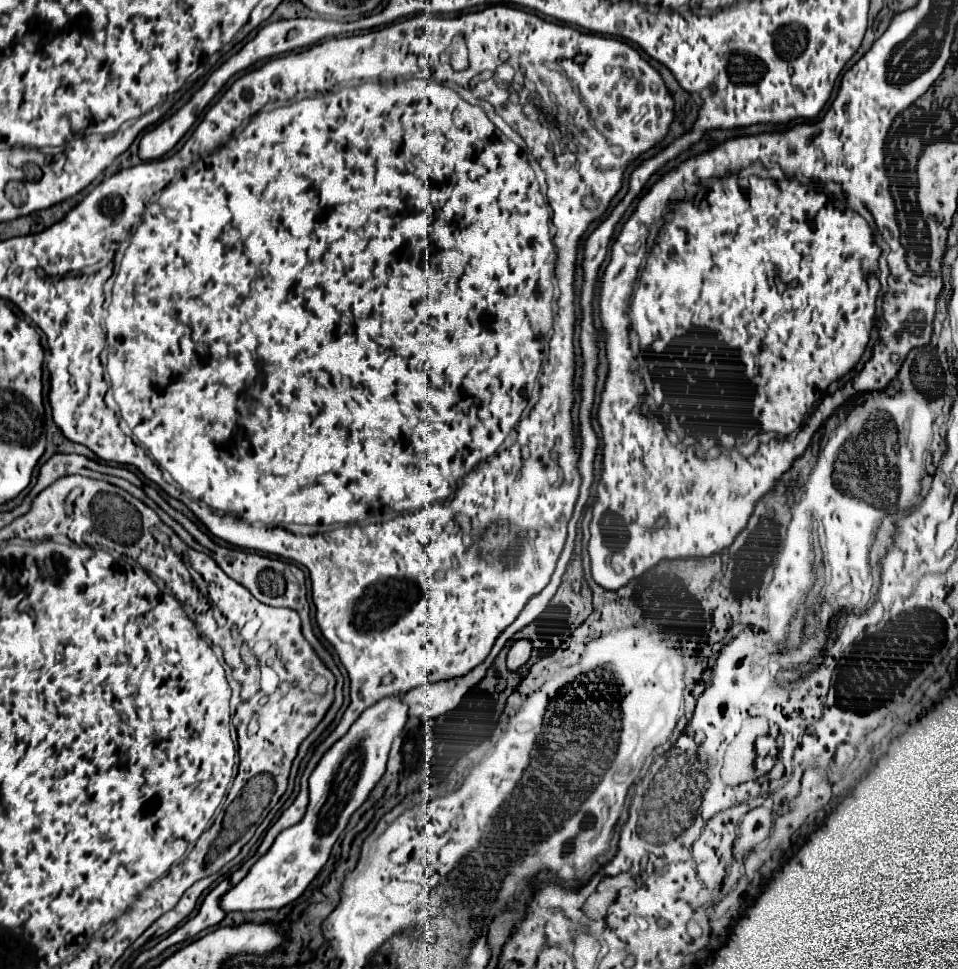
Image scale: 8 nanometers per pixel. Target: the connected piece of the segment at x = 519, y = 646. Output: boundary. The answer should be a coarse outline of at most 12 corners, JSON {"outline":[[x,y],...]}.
{"outline":[[516,640],[508,652],[508,670],[526,664],[530,640]]}

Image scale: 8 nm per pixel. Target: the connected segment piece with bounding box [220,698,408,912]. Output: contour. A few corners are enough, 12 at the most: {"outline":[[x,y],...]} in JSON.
{"outline":[[384,698],[322,756],[304,818],[226,912],[282,908],[326,864],[386,770],[408,708]]}

